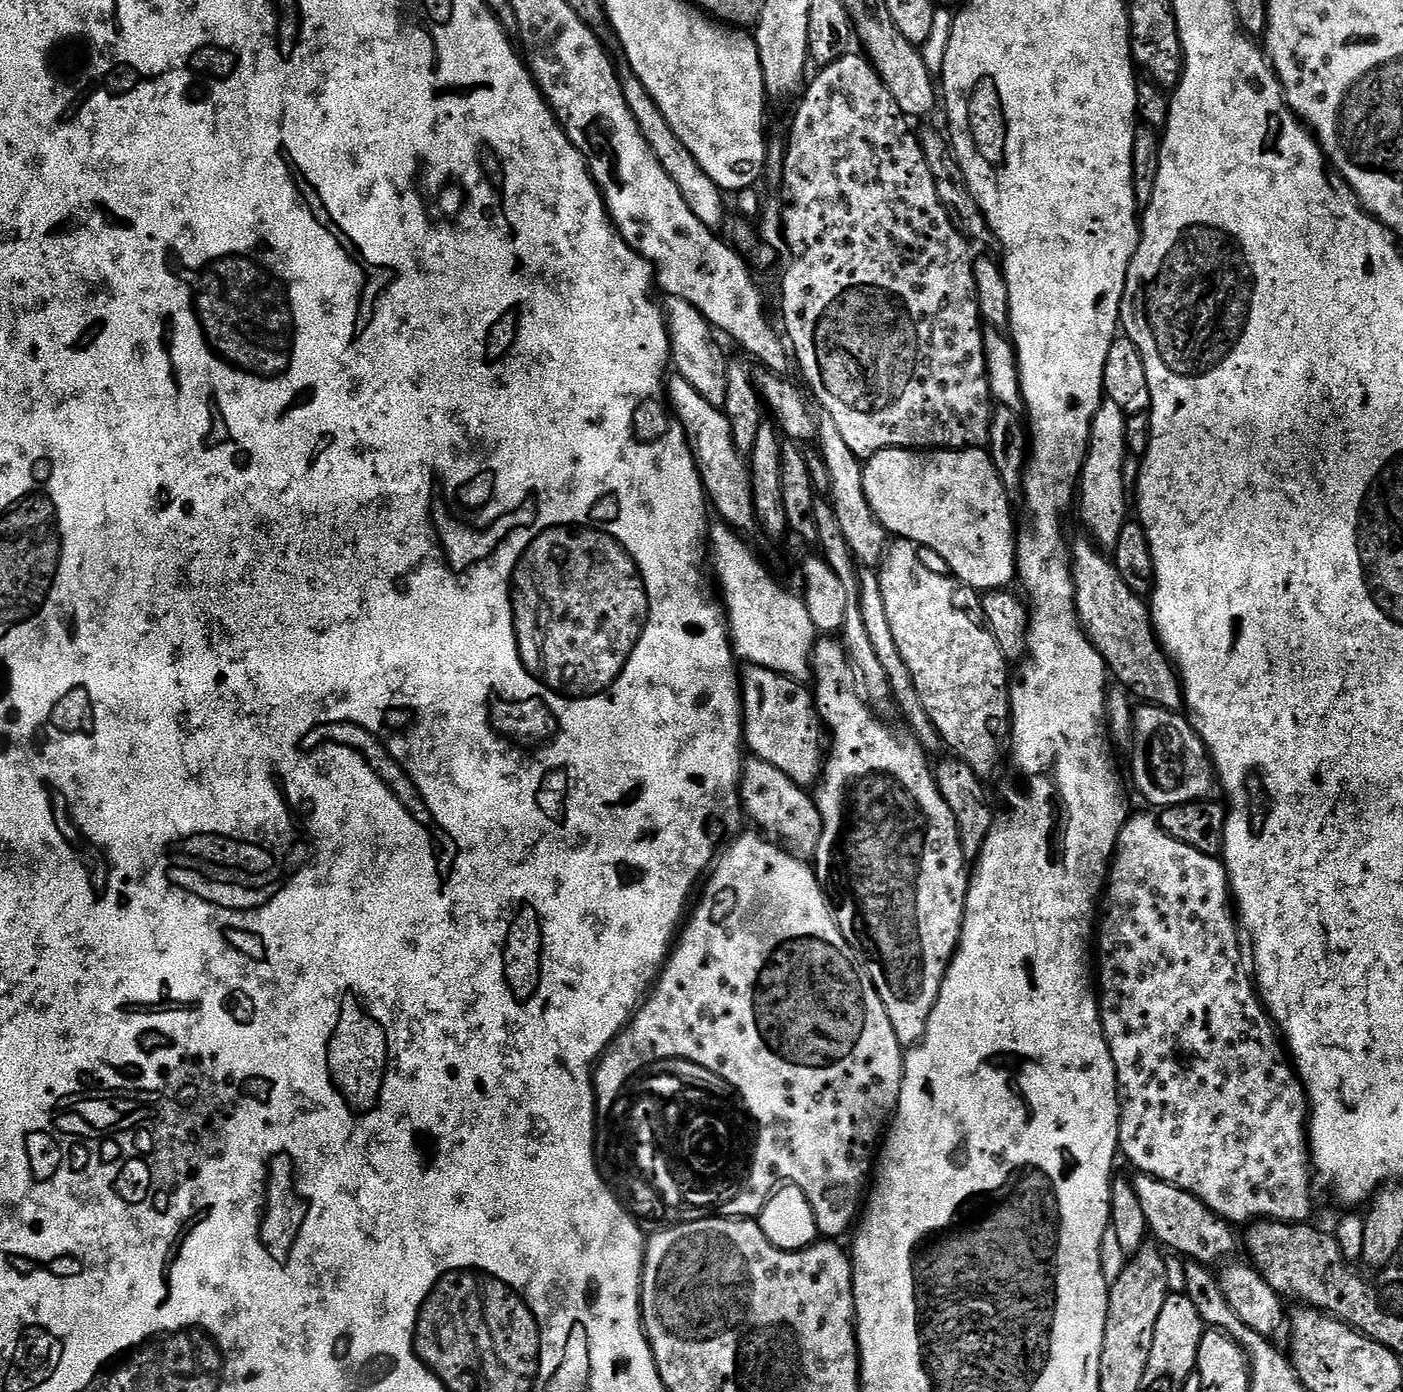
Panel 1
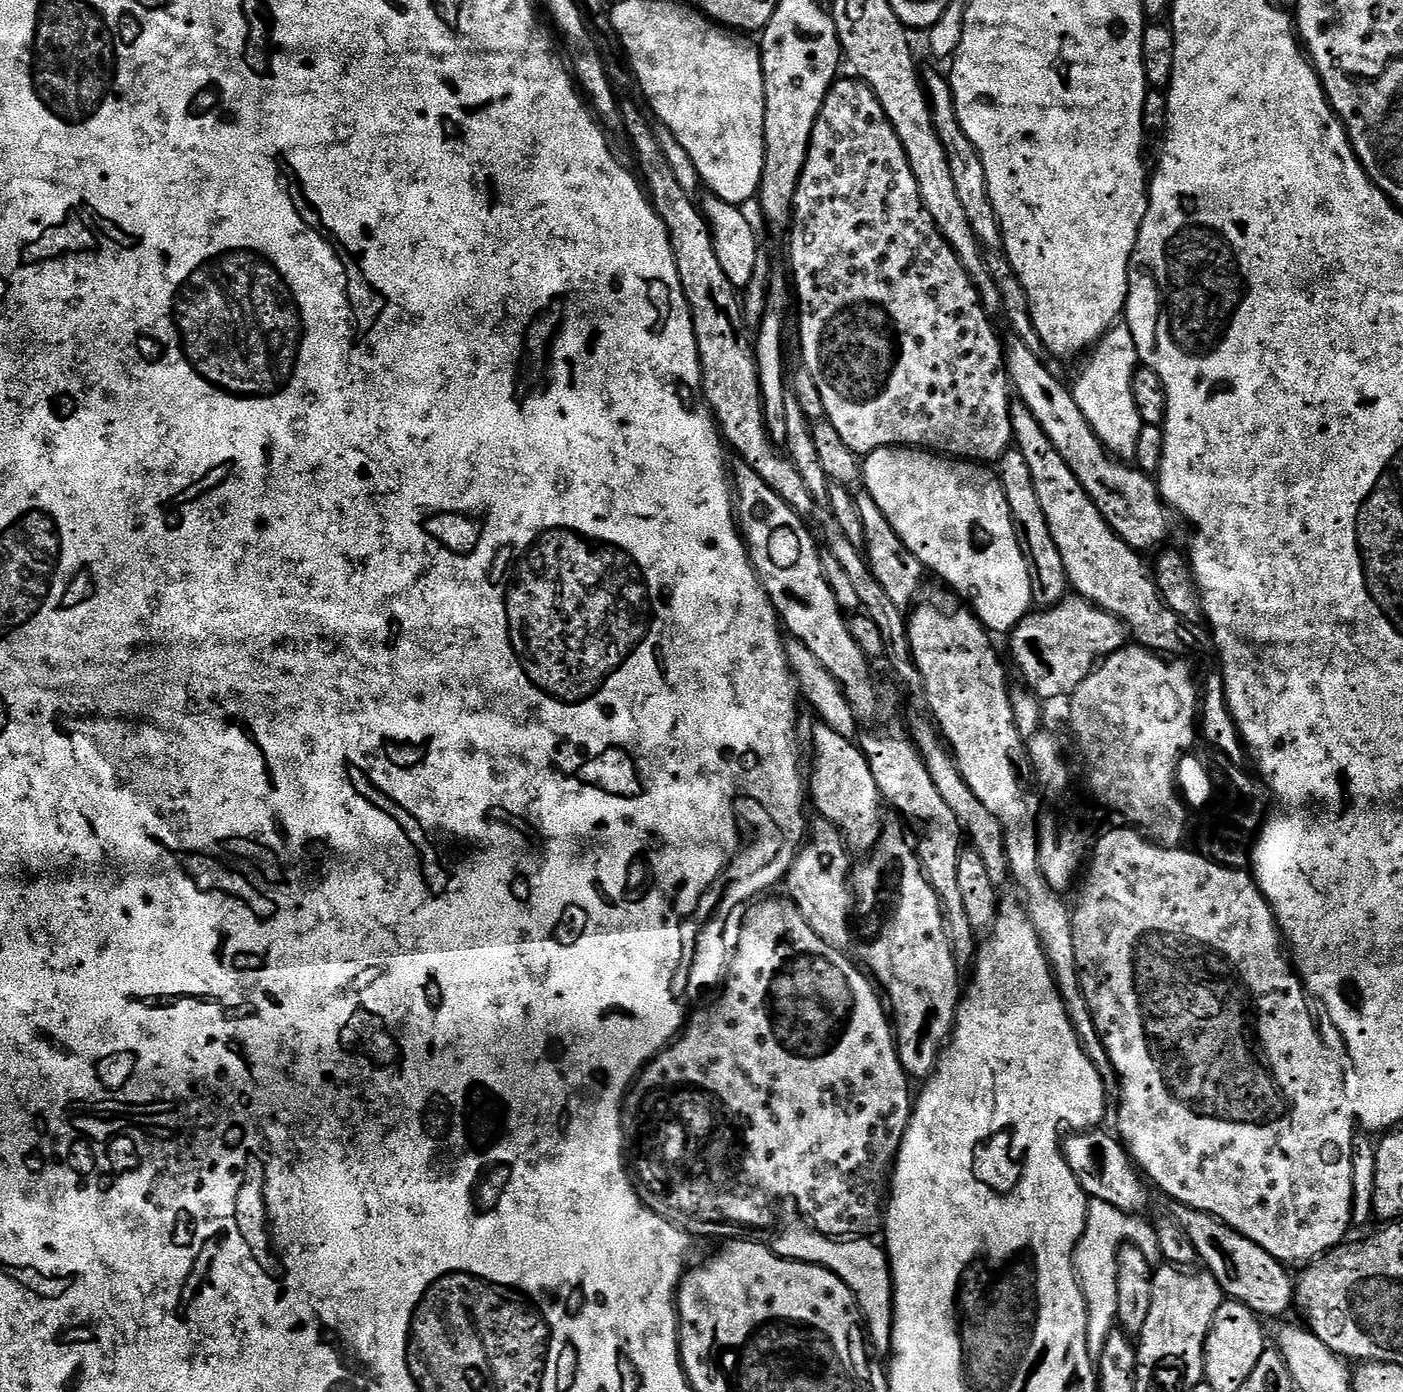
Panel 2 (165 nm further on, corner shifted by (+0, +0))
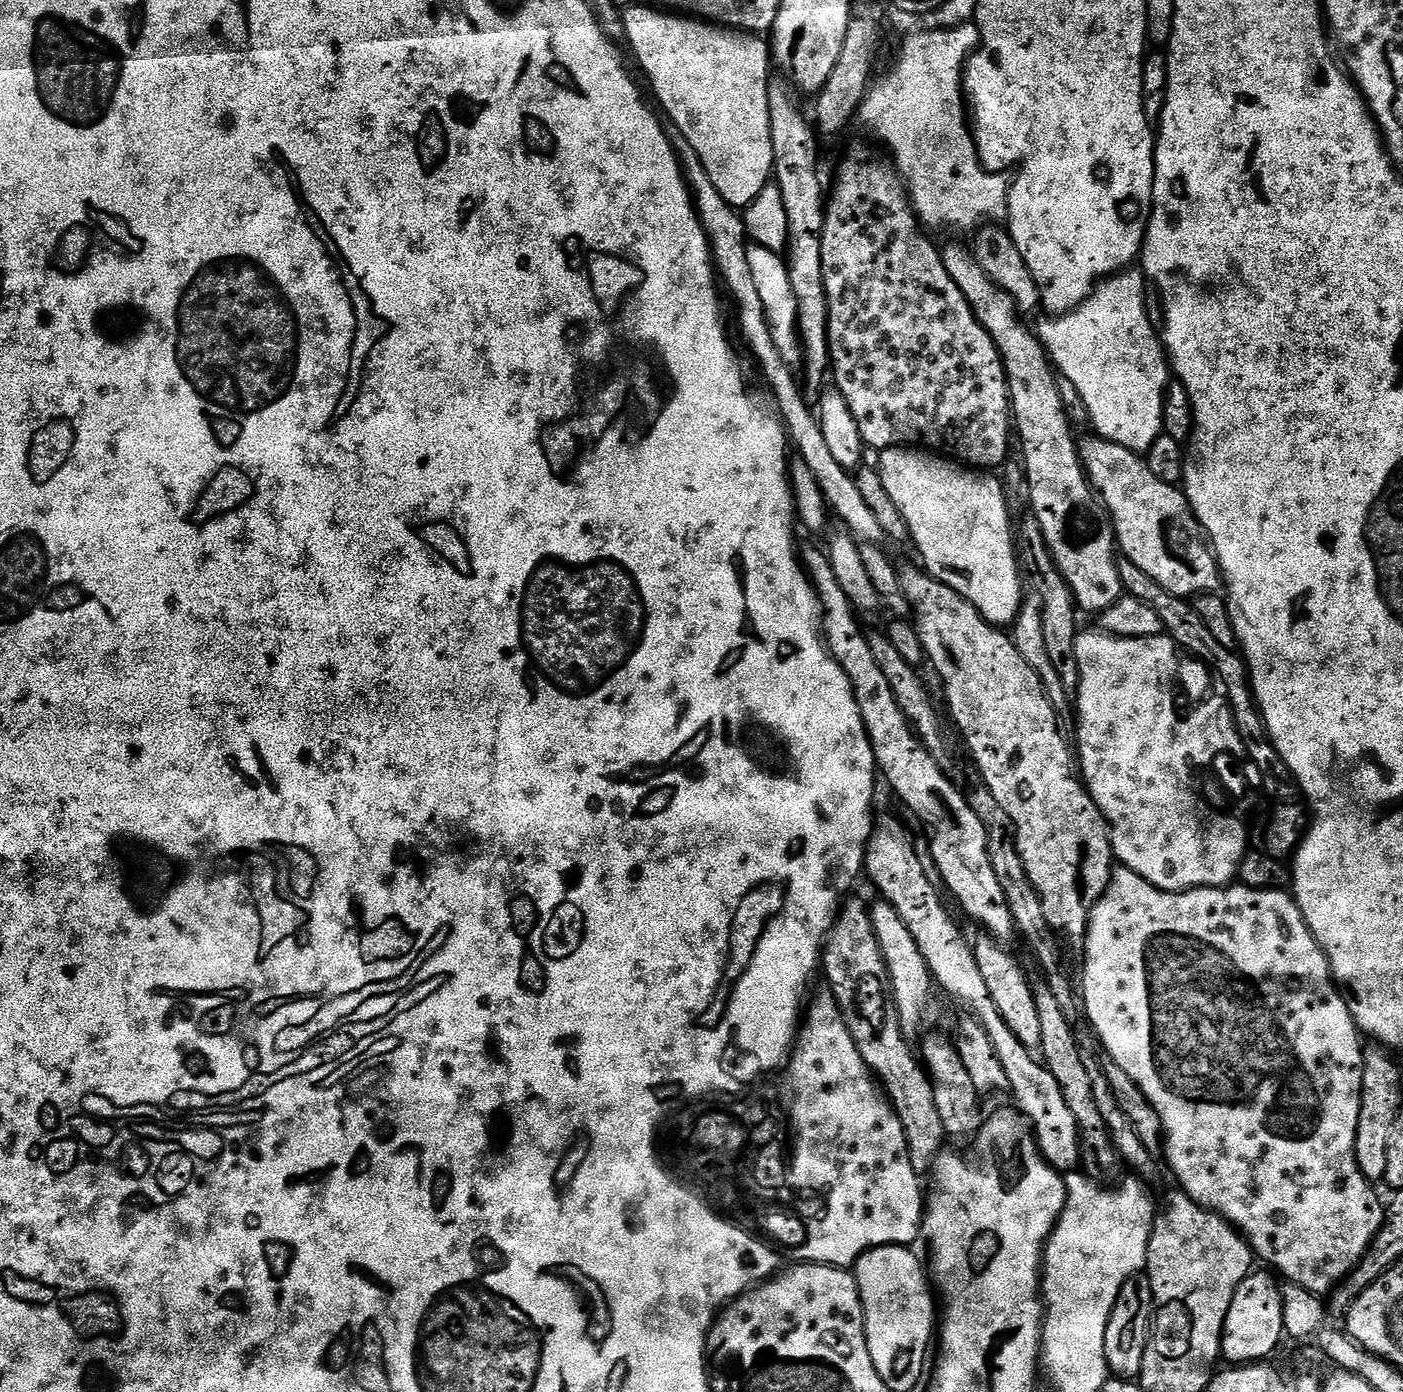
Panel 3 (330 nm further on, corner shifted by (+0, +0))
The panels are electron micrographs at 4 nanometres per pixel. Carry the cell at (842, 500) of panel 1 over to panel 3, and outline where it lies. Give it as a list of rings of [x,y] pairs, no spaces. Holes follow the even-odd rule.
[[[903,565],[900,581],[908,599],[910,620],[916,623],[916,636],[944,683],[944,696],[948,699],[952,720],[960,727],[972,751],[975,771],[986,782],[990,794],[994,794],[998,806],[1006,810],[1016,852],[1022,858],[1022,866],[1026,866],[1034,890],[1038,890],[1042,898],[1053,932],[1068,940],[1083,941],[1088,932],[1090,914],[1112,876],[1114,857],[1110,829],[1092,795],[1074,771],[1073,749],[1060,733],[1038,674],[1030,662],[1018,654],[1007,631],[988,623],[969,600],[941,580],[936,580],[923,567]]]

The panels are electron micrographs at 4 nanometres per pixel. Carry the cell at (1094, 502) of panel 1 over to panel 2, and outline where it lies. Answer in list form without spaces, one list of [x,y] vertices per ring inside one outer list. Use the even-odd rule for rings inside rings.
[[[1113,326],[1104,333],[1100,343],[1091,349],[1088,361],[1080,372],[1076,384],[1071,385],[1074,398],[1086,414],[1086,422],[1098,434],[1105,448],[1113,456],[1125,461],[1135,461],[1138,434],[1142,427],[1138,406],[1134,406],[1134,374],[1140,364],[1140,355],[1134,346],[1134,334],[1127,326]]]

